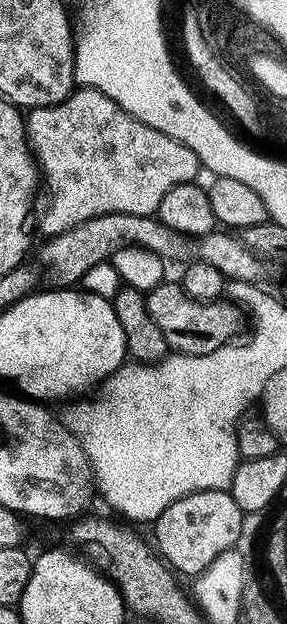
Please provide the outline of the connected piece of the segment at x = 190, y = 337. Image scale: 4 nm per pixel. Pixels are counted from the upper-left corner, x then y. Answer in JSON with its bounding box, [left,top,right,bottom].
[145,279,245,357]

